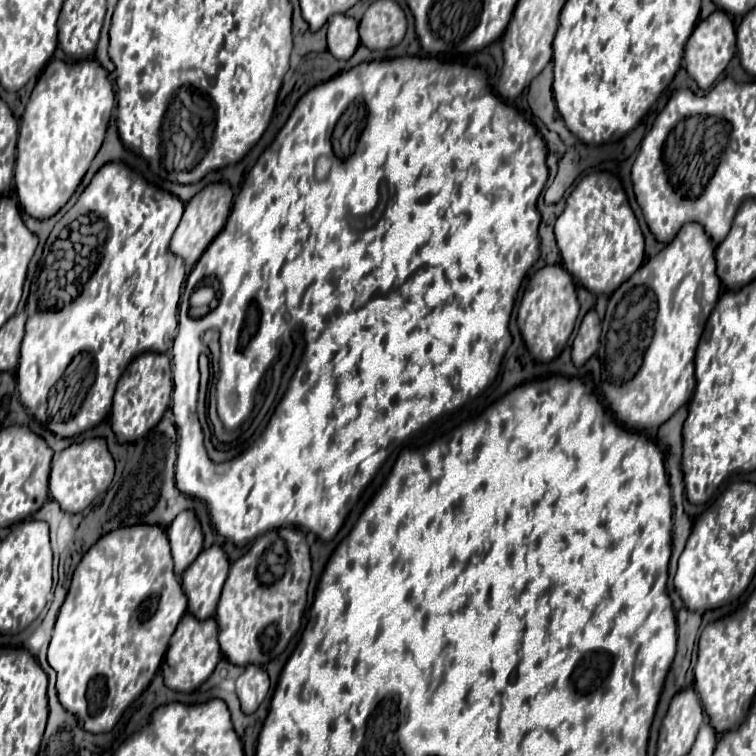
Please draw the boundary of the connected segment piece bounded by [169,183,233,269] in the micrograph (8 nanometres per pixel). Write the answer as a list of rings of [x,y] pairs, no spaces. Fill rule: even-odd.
[[[215,183],[215,185],[207,185],[201,193],[197,193],[187,205],[185,205],[185,213],[183,219],[171,239],[169,251],[177,257],[181,257],[185,261],[185,265],[191,269],[197,259],[201,259],[201,255],[205,253],[205,249],[209,247],[209,243],[219,235],[221,227],[225,225],[229,211],[231,211],[231,203],[233,203],[233,191],[227,183]]]

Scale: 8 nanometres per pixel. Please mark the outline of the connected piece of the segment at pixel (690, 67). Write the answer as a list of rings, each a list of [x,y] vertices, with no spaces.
[[[715,11],[707,19],[699,21],[693,35],[689,37],[685,45],[685,63],[687,63],[687,73],[691,79],[697,81],[697,85],[705,91],[713,87],[717,77],[727,69],[729,61],[735,55],[735,23],[725,11]]]

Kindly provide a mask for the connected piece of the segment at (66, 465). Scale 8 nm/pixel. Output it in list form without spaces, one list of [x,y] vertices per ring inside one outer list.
[[[105,439],[83,441],[79,445],[67,447],[65,451],[53,457],[49,491],[51,491],[51,497],[61,505],[61,511],[81,513],[99,493],[103,493],[111,485],[113,473],[115,473],[115,463],[111,453],[107,451]]]

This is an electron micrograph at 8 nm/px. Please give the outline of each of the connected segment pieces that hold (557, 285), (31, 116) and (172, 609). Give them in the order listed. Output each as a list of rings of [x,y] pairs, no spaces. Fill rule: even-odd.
[[[547,265],[539,269],[525,287],[517,315],[517,325],[531,357],[539,363],[549,363],[559,357],[567,345],[567,339],[573,333],[577,315],[579,301],[575,293],[575,281],[569,271],[565,271],[561,265]]]
[[[95,59],[47,65],[29,97],[19,129],[15,189],[25,213],[49,219],[69,201],[101,149],[113,105],[113,85]]]
[[[133,525],[103,535],[81,559],[49,643],[49,665],[57,671],[61,705],[77,715],[89,733],[115,727],[123,711],[143,693],[157,673],[169,639],[187,611],[187,597],[173,573],[167,533],[157,525]]]

